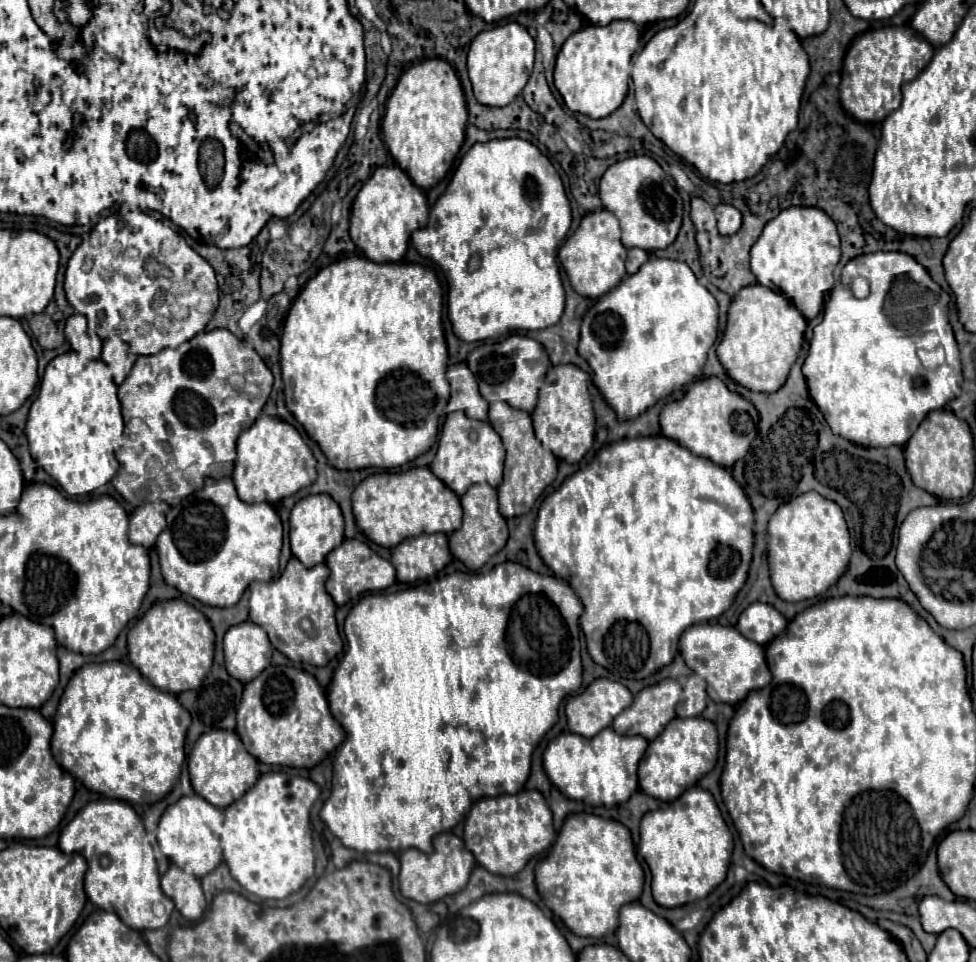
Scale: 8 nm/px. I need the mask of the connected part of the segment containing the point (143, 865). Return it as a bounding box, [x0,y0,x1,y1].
[58,798,174,930]

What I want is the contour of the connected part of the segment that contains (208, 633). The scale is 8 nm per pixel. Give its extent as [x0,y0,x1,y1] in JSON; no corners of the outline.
[128,600,214,694]

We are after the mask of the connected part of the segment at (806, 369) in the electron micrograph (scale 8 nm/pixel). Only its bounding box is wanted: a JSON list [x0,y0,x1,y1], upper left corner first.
[802,254,960,448]

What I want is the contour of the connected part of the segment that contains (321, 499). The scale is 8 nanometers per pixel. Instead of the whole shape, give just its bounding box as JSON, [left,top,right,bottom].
[290,494,344,566]

